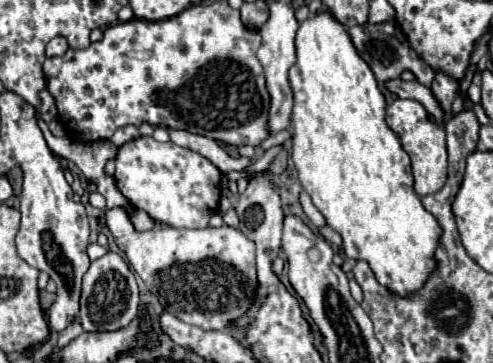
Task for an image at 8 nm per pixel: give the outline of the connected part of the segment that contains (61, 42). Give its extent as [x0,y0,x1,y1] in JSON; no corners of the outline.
[45,37,69,57]

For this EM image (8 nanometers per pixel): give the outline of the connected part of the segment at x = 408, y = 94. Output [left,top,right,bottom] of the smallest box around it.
[385,81,445,125]

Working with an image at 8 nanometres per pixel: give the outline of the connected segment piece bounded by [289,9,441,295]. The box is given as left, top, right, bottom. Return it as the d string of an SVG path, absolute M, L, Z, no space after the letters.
M327 9L307 17L299 25L295 45L297 61L289 69L289 83L295 97L291 113L293 145L311 145L311 149L305 147L305 151L293 155L301 187L323 213L327 225L343 237L343 251L349 259L367 261L377 281L389 291L397 295L413 293L433 271L433 253L439 245L441 227L413 193L409 155L403 151L399 137L385 123L387 103L377 79L367 61L357 53L347 29Z

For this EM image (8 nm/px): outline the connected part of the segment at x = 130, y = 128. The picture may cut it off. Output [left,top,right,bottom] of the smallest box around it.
[110,125,140,147]

